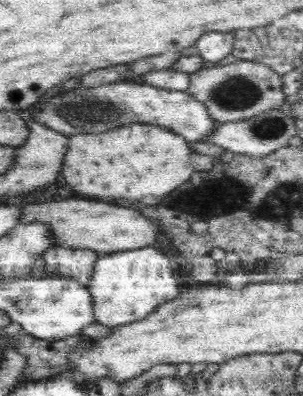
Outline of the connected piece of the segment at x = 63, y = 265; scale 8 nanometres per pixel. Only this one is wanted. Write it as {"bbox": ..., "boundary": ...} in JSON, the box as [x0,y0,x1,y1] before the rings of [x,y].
{"bbox":[43,246,100,286],"boundary":[[[52,246],[43,253],[48,276],[71,278],[87,286],[91,282],[95,261],[100,254],[87,249]]]}

